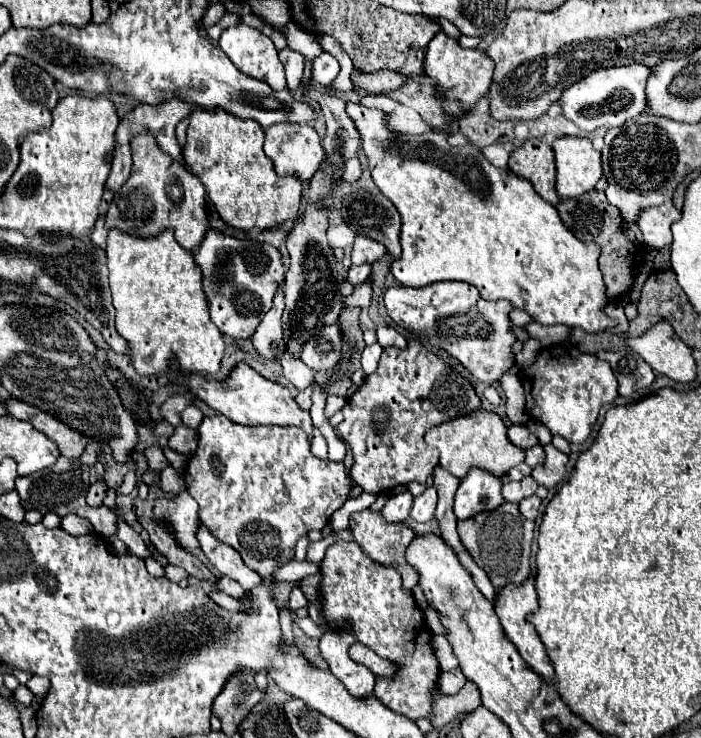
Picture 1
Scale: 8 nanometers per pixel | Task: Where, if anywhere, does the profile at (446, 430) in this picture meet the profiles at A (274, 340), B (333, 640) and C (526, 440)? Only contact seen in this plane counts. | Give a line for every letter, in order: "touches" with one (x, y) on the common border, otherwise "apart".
A: apart
B: apart
C: touches (512, 441)

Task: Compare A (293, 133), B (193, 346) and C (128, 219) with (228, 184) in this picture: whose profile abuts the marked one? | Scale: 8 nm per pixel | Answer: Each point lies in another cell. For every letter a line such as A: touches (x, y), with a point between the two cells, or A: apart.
A: touches (273, 164)
B: apart
C: touches (200, 182)

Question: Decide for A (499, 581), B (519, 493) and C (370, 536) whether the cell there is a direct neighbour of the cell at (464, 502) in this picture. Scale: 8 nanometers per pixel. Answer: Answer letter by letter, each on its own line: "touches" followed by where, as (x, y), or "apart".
A: touches (482, 512)
B: touches (503, 492)
C: apart

